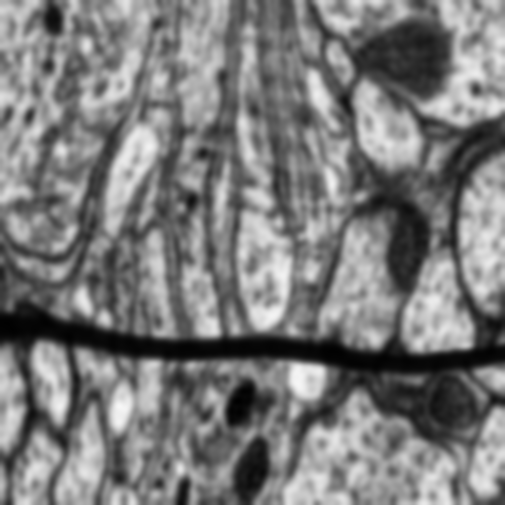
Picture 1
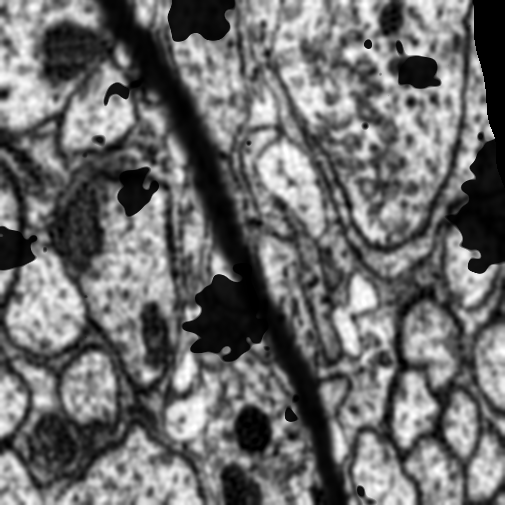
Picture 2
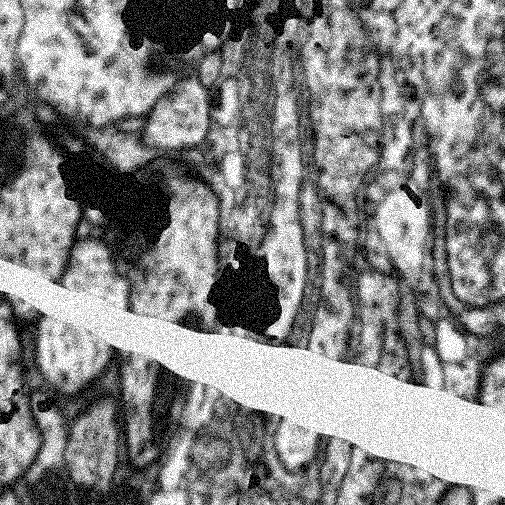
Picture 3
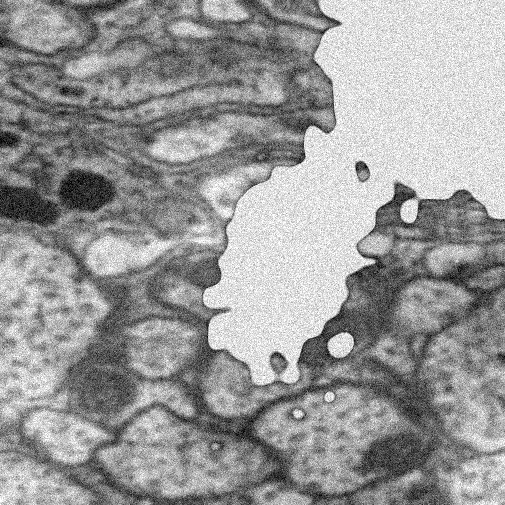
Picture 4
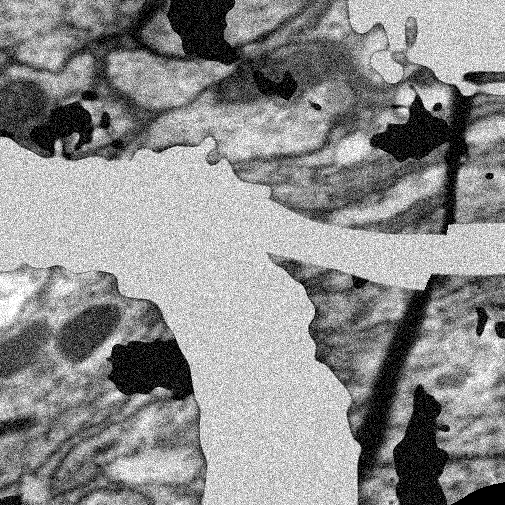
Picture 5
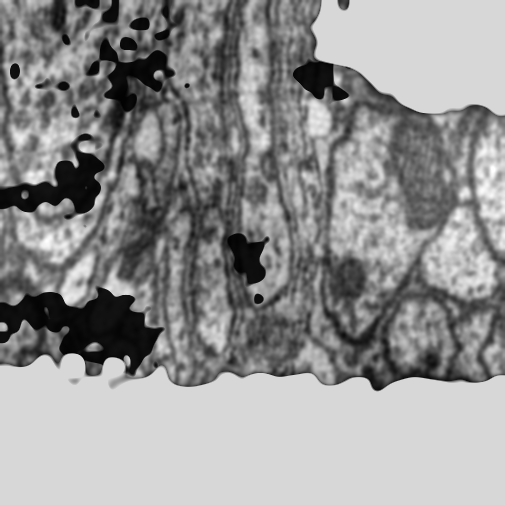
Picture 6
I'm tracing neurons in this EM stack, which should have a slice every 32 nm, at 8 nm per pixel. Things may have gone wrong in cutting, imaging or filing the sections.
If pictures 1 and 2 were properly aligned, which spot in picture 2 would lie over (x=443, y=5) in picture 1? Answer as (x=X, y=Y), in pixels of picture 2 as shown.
(x=36, y=5)

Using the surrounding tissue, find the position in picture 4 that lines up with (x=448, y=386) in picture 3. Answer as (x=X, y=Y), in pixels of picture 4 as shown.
(x=172, y=13)

